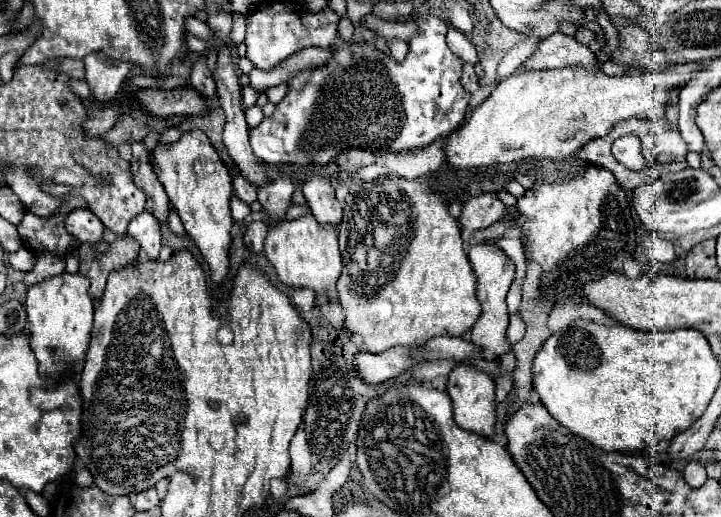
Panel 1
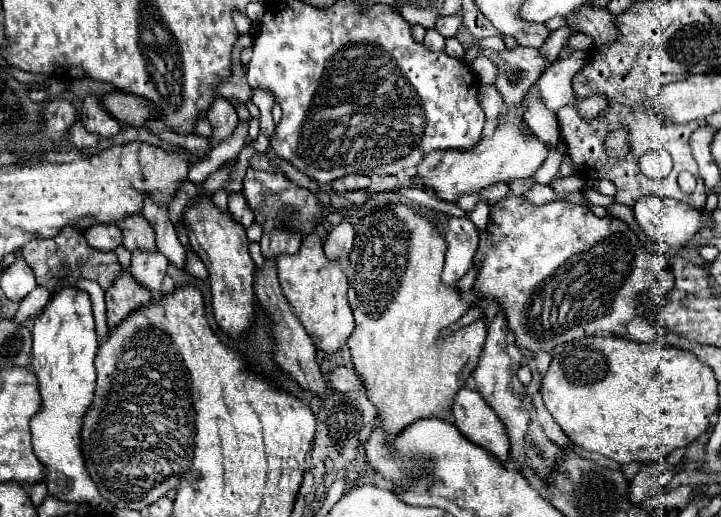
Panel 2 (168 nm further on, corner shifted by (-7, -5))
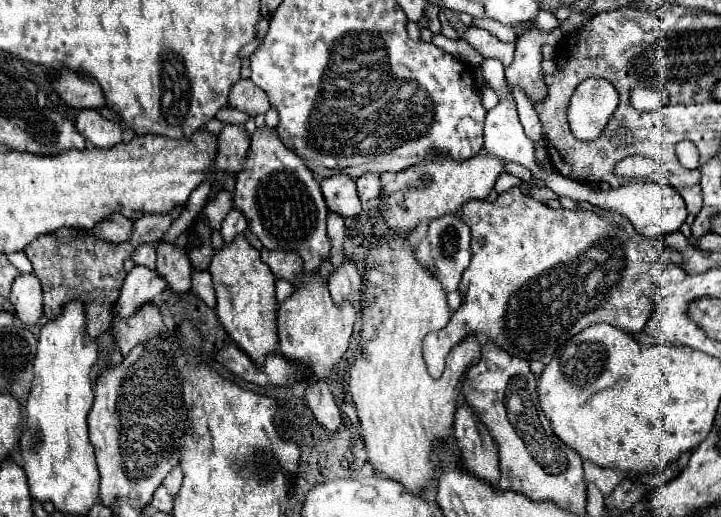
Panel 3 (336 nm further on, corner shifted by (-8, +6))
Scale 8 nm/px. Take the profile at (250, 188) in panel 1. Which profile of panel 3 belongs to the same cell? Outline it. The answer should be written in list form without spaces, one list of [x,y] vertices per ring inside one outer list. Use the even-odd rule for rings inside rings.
[[[232,208],[232,210],[228,212],[228,216],[224,218],[220,232],[222,232],[222,236],[224,236],[224,242],[230,242],[230,240],[234,240],[234,236],[242,234],[246,228],[248,228],[246,216],[244,216],[238,208]]]

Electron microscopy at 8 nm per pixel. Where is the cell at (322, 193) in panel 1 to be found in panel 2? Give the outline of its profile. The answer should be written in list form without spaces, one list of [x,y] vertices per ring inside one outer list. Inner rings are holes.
[[[341,221],[337,227],[333,227],[329,231],[327,243],[323,247],[327,259],[345,261],[349,257],[349,253],[353,251],[353,237],[355,237],[355,231],[353,231],[351,223]]]

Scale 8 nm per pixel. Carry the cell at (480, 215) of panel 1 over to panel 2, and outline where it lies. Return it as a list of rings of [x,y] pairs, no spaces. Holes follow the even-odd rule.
[[[449,217],[447,231],[443,231],[447,253],[445,253],[445,269],[441,281],[445,285],[455,285],[471,267],[471,259],[479,245],[477,227],[469,221],[469,217]]]

